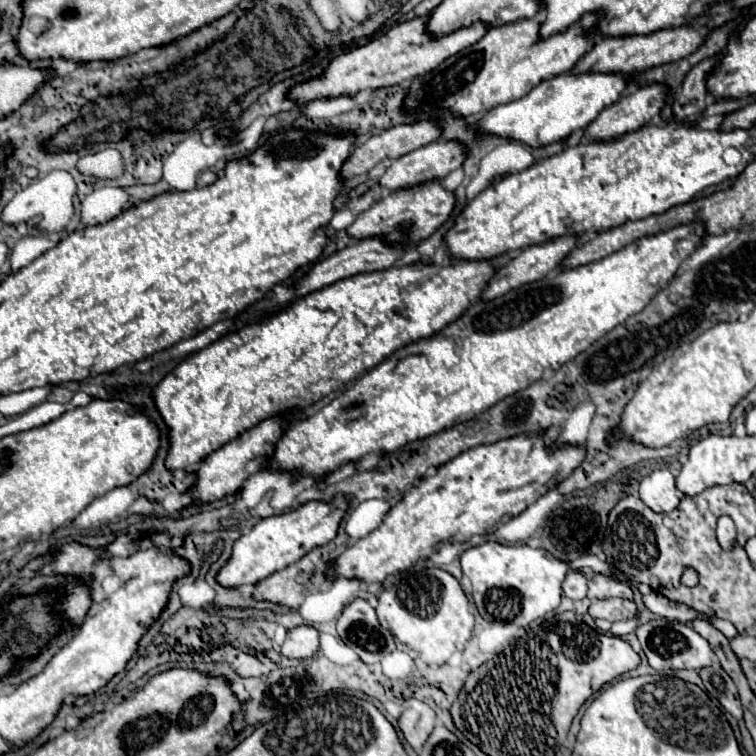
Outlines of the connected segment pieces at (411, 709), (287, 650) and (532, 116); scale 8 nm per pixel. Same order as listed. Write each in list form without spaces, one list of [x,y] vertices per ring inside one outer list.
[[[410,698],[404,702],[404,710],[398,718],[398,726],[400,726],[406,742],[416,752],[420,752],[420,748],[424,746],[426,738],[430,736],[432,728],[436,726],[436,714],[428,704],[424,704],[416,698]]]
[[[300,624],[288,630],[286,642],[282,644],[282,654],[288,658],[310,658],[318,652],[318,632],[308,624]]]
[[[564,72],[550,80],[540,82],[520,100],[500,104],[492,108],[486,116],[482,116],[476,126],[490,134],[500,134],[504,138],[512,138],[524,142],[532,148],[562,140],[572,132],[586,128],[606,106],[614,104],[630,84],[628,74],[602,74],[602,72]]]

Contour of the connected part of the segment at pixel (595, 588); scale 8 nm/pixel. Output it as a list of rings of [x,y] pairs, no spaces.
[[[594,574],[594,576],[588,580],[588,598],[590,598],[590,600],[612,598],[612,596],[632,600],[632,598],[634,598],[634,592],[632,592],[632,588],[630,588],[628,584],[612,578],[612,576]]]

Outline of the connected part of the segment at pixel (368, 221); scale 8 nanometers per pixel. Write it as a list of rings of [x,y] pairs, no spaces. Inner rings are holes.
[[[428,180],[410,188],[400,188],[400,190],[390,190],[386,192],[370,210],[360,214],[356,222],[348,228],[348,234],[354,238],[366,238],[366,236],[386,236],[390,242],[394,240],[404,240],[404,236],[398,232],[398,226],[402,222],[414,222],[410,228],[408,240],[412,244],[418,244],[418,240],[426,240],[430,234],[434,234],[452,214],[456,208],[458,198],[452,190],[446,190],[440,180]]]

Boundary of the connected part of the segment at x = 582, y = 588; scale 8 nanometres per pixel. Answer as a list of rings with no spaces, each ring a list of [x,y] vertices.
[[[568,572],[562,582],[562,592],[572,600],[586,598],[586,578],[582,572]]]

